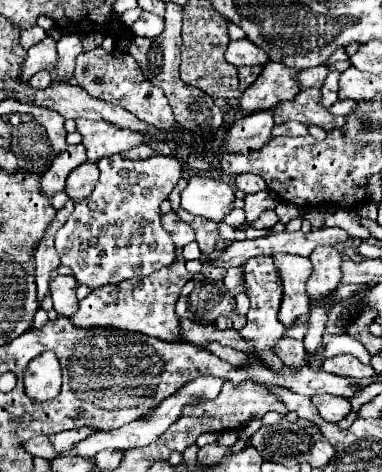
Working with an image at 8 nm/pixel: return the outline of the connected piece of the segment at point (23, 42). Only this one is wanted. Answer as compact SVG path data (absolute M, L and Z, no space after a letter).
M31 27L31 29L27 29L27 31L21 31L21 39L19 39L19 45L23 47L23 49L29 49L31 45L35 45L35 43L39 43L43 37L45 37L47 33L41 29L41 27Z

